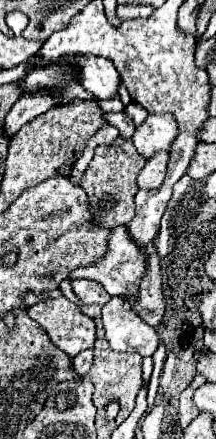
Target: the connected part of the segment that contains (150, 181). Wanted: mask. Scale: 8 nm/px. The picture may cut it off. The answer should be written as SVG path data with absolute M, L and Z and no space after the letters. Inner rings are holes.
M156 153L154 157L150 157L144 165L144 169L138 173L138 187L140 189L156 189L158 185L162 185L164 177L166 177L166 163L168 163L168 153Z

